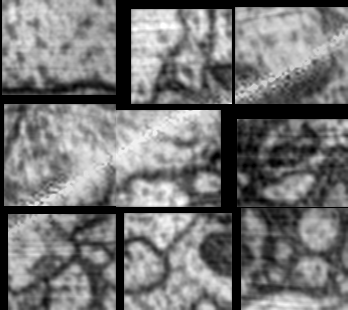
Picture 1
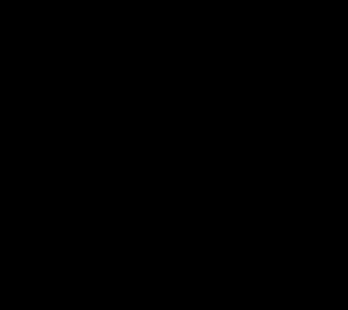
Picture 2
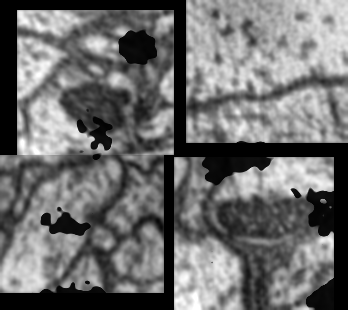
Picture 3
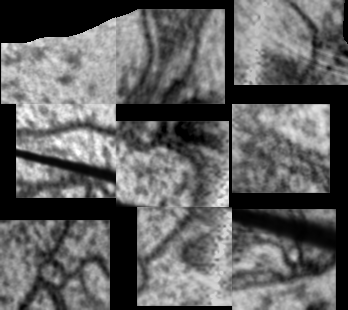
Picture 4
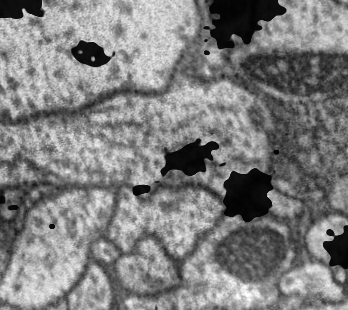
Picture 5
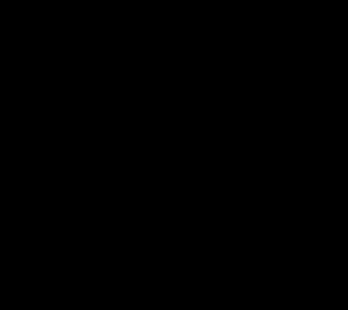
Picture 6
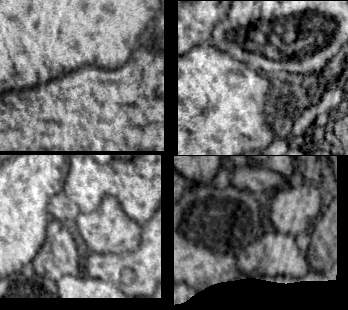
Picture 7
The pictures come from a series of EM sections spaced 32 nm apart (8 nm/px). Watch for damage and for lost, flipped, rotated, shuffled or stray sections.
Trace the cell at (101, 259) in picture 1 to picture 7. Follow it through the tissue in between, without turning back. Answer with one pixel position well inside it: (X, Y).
(62, 208)

